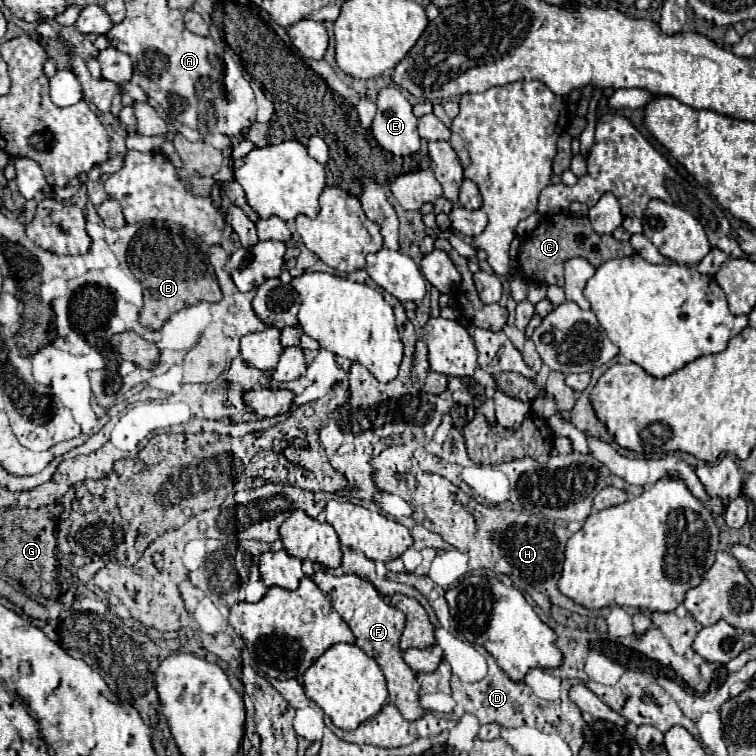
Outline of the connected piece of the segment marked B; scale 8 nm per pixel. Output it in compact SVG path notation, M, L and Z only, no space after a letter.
M155 222L139 232L131 250L131 272L143 284L147 298L141 308L141 324L149 330L161 330L163 324L179 310L197 302L219 302L221 290L207 256L187 238L179 224Z

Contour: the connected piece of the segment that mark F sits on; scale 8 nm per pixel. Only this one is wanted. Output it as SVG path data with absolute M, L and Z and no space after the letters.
M317 570L311 580L319 586L319 590L329 598L333 608L339 612L339 616L349 624L357 638L357 646L365 650L371 658L377 660L379 668L385 674L387 680L387 690L389 690L389 702L395 704L401 712L403 718L415 720L425 714L423 706L419 704L419 694L421 686L417 682L417 674L405 664L399 648L399 638L405 628L405 618L401 610L395 610L377 590L367 582L365 578L359 578L357 574L343 574L343 576L333 576L325 570Z

